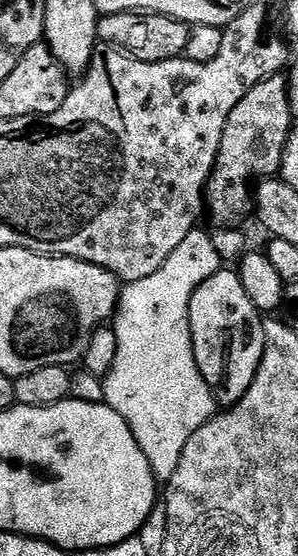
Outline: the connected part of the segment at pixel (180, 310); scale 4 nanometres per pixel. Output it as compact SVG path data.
M201 230L187 233L175 253L151 277L124 284L111 320L119 353L115 353L115 365L104 376L105 402L127 421L159 481L168 481L179 469L187 441L215 414L213 394L195 361L189 306L195 289L222 270L223 260L213 244L213 235Z

